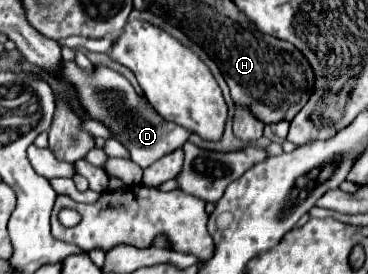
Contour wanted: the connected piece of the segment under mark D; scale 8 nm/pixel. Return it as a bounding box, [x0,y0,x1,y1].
[62,62,190,168]

